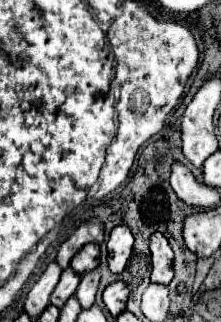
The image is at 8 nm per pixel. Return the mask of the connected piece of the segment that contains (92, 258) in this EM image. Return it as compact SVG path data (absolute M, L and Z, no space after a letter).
M90 243L90 245L82 247L82 249L74 255L74 259L70 261L70 267L72 267L78 275L84 275L84 273L96 269L98 263L100 263L100 247L94 245L94 243Z

